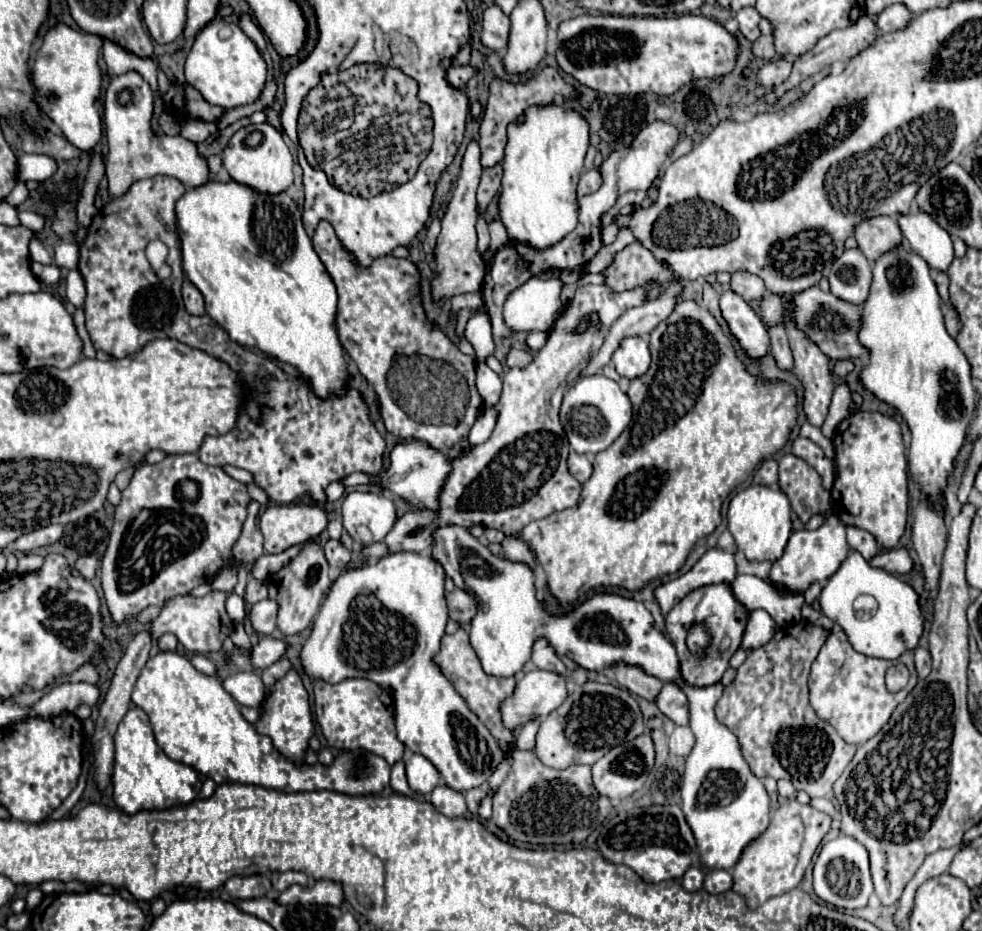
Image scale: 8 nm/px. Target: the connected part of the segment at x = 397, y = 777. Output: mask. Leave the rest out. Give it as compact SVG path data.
M398 762L398 764L392 766L392 780L390 780L390 786L392 786L392 790L398 792L398 794L404 794L404 796L416 796L416 794L410 790L408 782L406 782L404 762Z

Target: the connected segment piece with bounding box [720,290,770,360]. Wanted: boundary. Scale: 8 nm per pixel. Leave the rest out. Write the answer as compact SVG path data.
M732 290L724 292L720 298L720 310L732 336L752 360L760 360L770 352L770 336L766 326L738 294Z

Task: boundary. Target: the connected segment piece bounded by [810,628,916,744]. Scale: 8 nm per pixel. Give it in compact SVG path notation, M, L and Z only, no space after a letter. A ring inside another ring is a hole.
M832 628L830 638L822 646L818 658L812 664L810 672L810 704L820 718L830 722L836 732L850 744L864 744L874 734L882 730L882 726L890 720L894 708L908 696L908 692L916 686L916 672L912 662L914 652L906 652L900 660L888 662L878 658L868 658L858 654L846 640L840 628ZM904 664L910 670L908 688L902 692L888 692L884 686L884 674L890 666Z

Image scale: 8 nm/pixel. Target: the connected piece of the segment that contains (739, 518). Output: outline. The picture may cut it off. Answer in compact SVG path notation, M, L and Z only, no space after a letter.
M760 484L736 492L728 508L728 528L736 540L738 550L742 550L748 560L778 560L792 534L790 512L790 500L782 490Z

